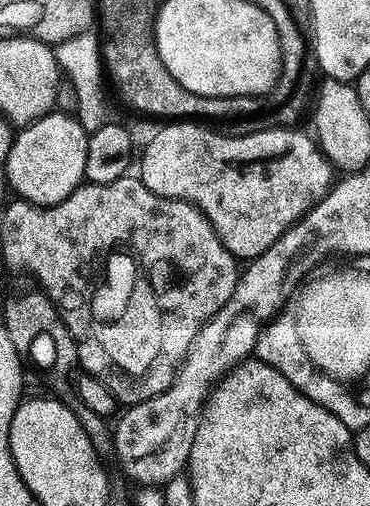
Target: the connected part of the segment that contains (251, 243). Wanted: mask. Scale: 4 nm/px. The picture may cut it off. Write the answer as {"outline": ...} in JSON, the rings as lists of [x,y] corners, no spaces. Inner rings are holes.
{"outline":[[[171,120],[160,126],[163,127],[138,155],[139,181],[157,196],[179,198],[196,206],[211,221],[224,248],[237,260],[250,260],[264,254],[285,231],[309,213],[333,185],[331,161],[323,155],[314,137],[310,133],[303,134],[302,129],[283,134],[287,127],[276,126],[279,134],[263,134],[263,138],[271,138],[271,162],[263,162],[263,166],[235,166],[235,162],[231,162],[231,150],[235,150],[239,142],[223,142],[226,135],[222,132],[206,130],[203,127],[206,125],[195,120]]]}

